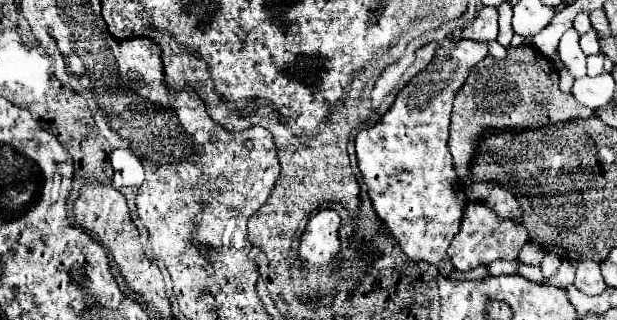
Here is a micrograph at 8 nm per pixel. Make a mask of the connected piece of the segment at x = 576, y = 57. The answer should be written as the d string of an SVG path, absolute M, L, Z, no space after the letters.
M571 28L563 34L558 44L558 54L574 80L586 74L586 54L580 50L579 39L578 32Z

